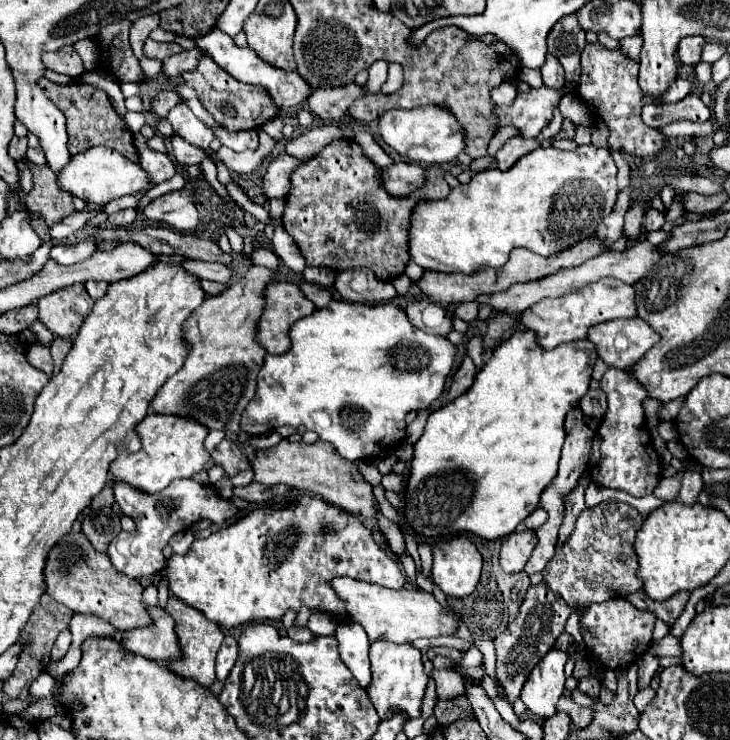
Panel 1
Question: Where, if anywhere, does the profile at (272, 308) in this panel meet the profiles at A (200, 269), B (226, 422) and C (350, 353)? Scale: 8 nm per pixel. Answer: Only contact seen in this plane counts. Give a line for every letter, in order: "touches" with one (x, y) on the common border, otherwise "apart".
A: apart
B: touches (260, 317)
C: touches (288, 337)

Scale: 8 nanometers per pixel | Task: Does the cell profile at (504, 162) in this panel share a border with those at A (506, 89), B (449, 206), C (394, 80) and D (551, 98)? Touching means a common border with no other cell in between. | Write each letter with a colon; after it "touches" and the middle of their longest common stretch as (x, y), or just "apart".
A: apart
B: touches (517, 160)
C: apart
D: touches (526, 137)

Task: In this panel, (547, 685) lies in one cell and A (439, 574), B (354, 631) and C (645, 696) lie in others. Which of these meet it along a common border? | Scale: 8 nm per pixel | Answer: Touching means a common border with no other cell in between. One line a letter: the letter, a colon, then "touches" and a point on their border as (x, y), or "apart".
A: apart
B: apart
C: apart

